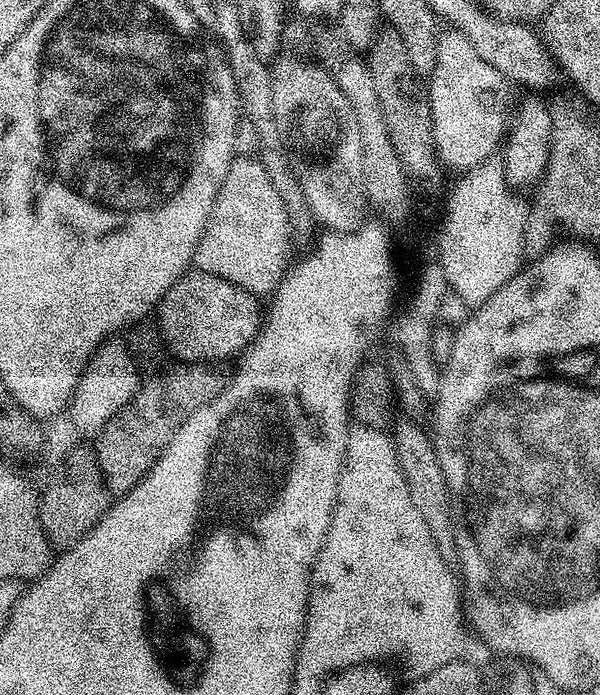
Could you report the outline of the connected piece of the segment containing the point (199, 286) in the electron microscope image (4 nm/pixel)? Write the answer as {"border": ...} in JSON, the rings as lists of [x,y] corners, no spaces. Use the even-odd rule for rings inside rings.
{"border":[[[189,270],[181,276],[174,286],[164,295],[164,301],[158,309],[158,327],[164,338],[167,351],[177,356],[180,362],[216,362],[227,356],[235,357],[243,353],[244,349],[256,339],[262,327],[261,301],[253,293],[242,290],[214,274]]]}

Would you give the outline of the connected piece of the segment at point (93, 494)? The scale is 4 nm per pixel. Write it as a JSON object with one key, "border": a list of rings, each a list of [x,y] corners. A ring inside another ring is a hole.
{"border":[[[77,446],[64,461],[51,473],[52,481],[39,493],[40,521],[48,535],[48,543],[56,550],[73,548],[101,518],[110,507],[110,493],[102,470],[96,461],[96,453],[91,447]]]}

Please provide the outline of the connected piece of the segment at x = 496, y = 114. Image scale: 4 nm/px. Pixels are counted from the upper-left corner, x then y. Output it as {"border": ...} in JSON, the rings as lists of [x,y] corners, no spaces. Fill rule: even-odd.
{"border":[[[448,30],[436,41],[436,65],[432,75],[427,77],[426,91],[428,103],[432,106],[432,143],[436,145],[436,155],[445,169],[460,168],[467,170],[477,168],[501,147],[506,136],[506,125],[510,120],[508,92],[504,75],[490,62],[483,60],[470,46],[470,42],[461,32]]]}

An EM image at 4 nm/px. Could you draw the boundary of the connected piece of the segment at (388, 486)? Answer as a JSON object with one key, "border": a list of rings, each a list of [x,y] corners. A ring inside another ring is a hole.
{"border":[[[356,424],[356,425],[355,425],[355,426],[352,426],[352,427],[349,427],[349,429],[348,429],[348,437],[347,437],[347,438],[346,438],[346,454],[345,454],[345,455],[344,455],[344,461],[343,461],[343,462],[342,462],[342,470],[341,470],[341,471],[340,471],[340,477],[339,477],[339,478],[338,478],[338,490],[337,490],[337,491],[336,491],[336,505],[335,505],[335,506],[334,506],[334,510],[333,510],[333,511],[332,511],[332,521],[331,521],[331,522],[330,522],[330,526],[329,526],[329,527],[328,527],[328,533],[327,533],[327,534],[326,534],[326,538],[325,538],[325,539],[324,539],[324,545],[323,545],[323,546],[322,546],[322,550],[321,550],[321,551],[320,551],[320,553],[319,553],[319,554],[318,554],[318,558],[317,558],[317,559],[316,559],[316,561],[315,561],[315,562],[314,562],[314,566],[313,566],[313,567],[312,567],[312,579],[311,579],[311,581],[310,581],[310,587],[309,587],[309,590],[308,590],[308,617],[307,617],[307,618],[306,618],[306,622],[305,622],[305,623],[304,623],[304,640],[303,640],[303,641],[302,641],[302,642],[301,642],[301,644],[300,644],[300,649],[302,649],[302,650],[303,650],[303,652],[324,652],[324,653],[325,653],[325,654],[346,654],[346,655],[347,655],[347,656],[355,656],[355,657],[357,657],[357,658],[359,658],[359,659],[360,659],[360,660],[361,660],[361,661],[364,661],[364,662],[384,662],[384,661],[387,661],[387,659],[386,659],[386,658],[387,658],[387,656],[404,656],[404,664],[405,664],[405,666],[406,666],[406,667],[408,667],[408,672],[409,672],[409,674],[410,674],[410,675],[412,675],[412,678],[419,678],[419,677],[422,677],[422,676],[427,676],[427,675],[428,675],[428,673],[429,673],[429,672],[433,672],[433,671],[434,671],[434,670],[438,670],[438,669],[439,669],[439,668],[441,668],[441,667],[442,667],[442,666],[446,666],[446,665],[447,665],[447,664],[454,664],[454,663],[457,663],[457,661],[459,661],[459,660],[460,660],[460,659],[461,659],[461,656],[460,656],[460,651],[462,651],[462,650],[463,650],[463,648],[464,648],[464,632],[465,632],[465,633],[466,633],[466,617],[465,617],[465,615],[464,615],[464,610],[463,610],[463,607],[462,607],[462,592],[461,592],[461,589],[460,589],[460,588],[459,588],[459,587],[458,587],[458,580],[457,580],[457,577],[456,577],[456,576],[455,576],[455,575],[454,575],[454,572],[453,572],[453,576],[454,576],[454,577],[452,577],[452,572],[451,572],[451,570],[450,570],[450,569],[448,569],[448,568],[451,568],[451,567],[450,567],[450,564],[449,564],[449,561],[446,561],[446,560],[444,560],[444,559],[442,559],[442,557],[441,557],[441,556],[440,556],[440,551],[439,551],[439,550],[437,550],[437,549],[436,549],[436,544],[435,544],[435,542],[434,542],[434,541],[432,541],[432,535],[431,535],[431,534],[430,534],[430,530],[428,530],[428,529],[427,529],[427,528],[426,528],[426,522],[425,522],[425,521],[424,521],[424,519],[423,519],[423,518],[422,518],[422,514],[421,514],[421,513],[420,513],[420,511],[419,511],[419,510],[418,510],[418,506],[414,506],[414,502],[412,502],[412,501],[411,501],[411,500],[410,500],[410,490],[406,490],[406,478],[402,478],[402,470],[401,470],[401,469],[400,469],[400,467],[399,467],[399,466],[398,466],[398,458],[397,458],[397,457],[396,457],[396,447],[395,447],[395,446],[394,446],[394,445],[392,445],[392,437],[391,437],[391,435],[389,435],[389,433],[388,433],[388,432],[387,432],[387,431],[385,431],[385,429],[383,429],[383,428],[371,428],[371,427],[370,427],[370,426],[366,426],[366,425],[365,425],[365,424]]]}

